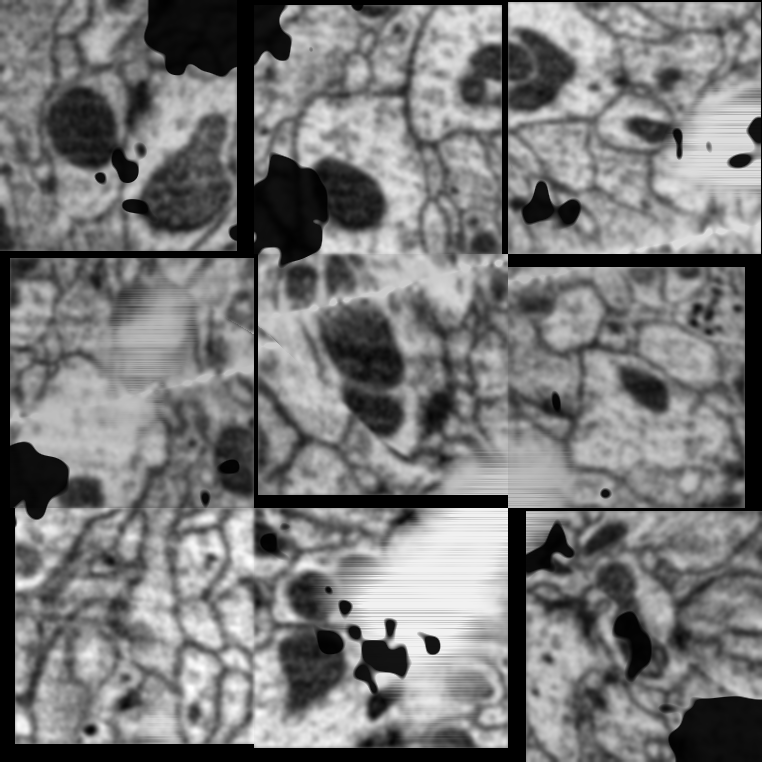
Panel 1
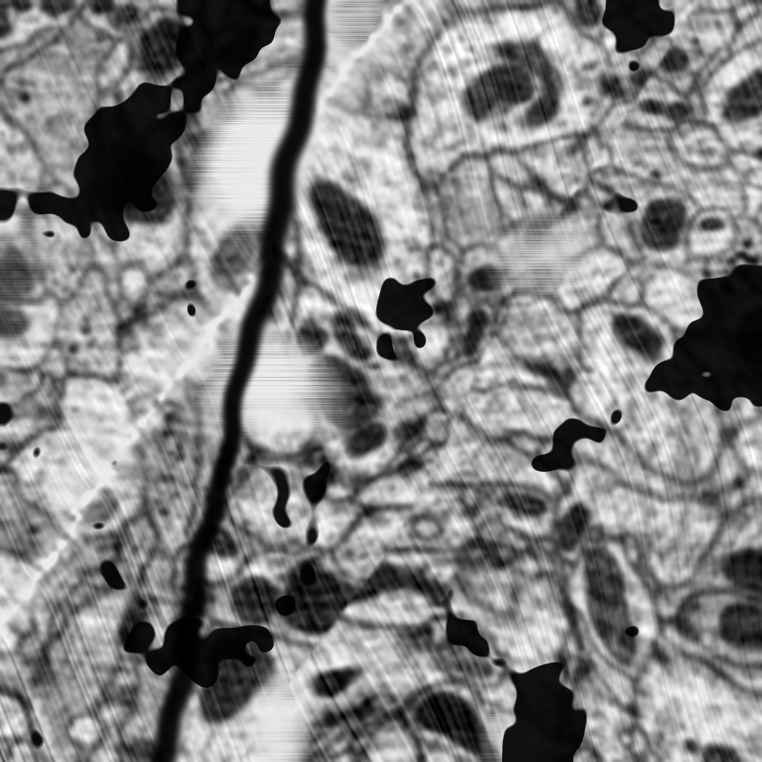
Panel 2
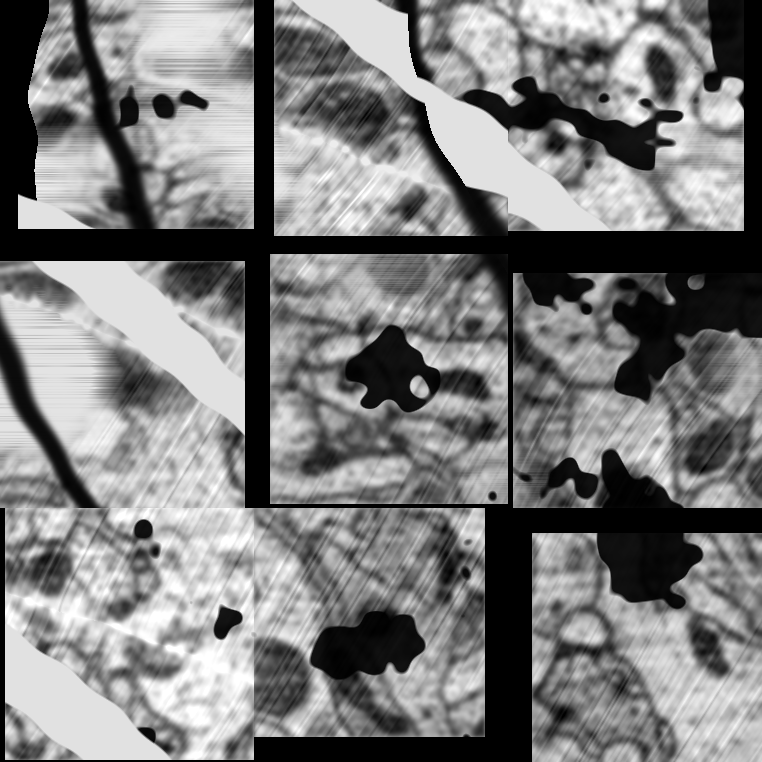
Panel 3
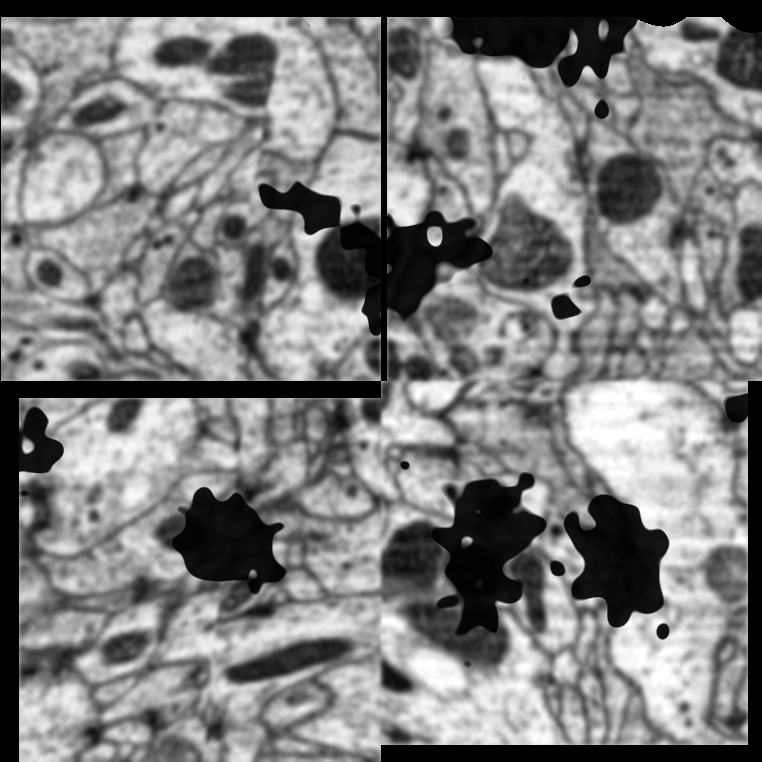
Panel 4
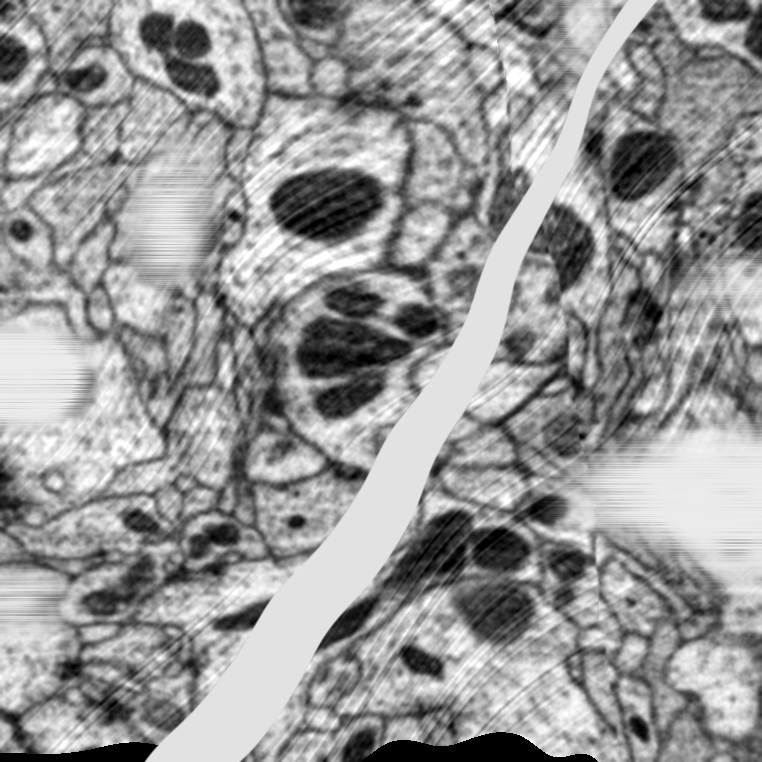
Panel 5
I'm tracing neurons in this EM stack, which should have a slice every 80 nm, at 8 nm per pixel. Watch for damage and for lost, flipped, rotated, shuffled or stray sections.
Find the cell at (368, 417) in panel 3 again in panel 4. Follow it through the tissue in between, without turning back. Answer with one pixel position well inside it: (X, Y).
(126, 645)

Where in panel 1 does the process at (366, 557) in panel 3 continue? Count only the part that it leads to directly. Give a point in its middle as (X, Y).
(12, 45)

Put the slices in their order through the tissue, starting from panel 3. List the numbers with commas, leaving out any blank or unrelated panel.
3, 4, 5, 1, 2

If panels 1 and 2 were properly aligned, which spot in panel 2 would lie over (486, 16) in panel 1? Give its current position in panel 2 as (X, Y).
(497, 37)

